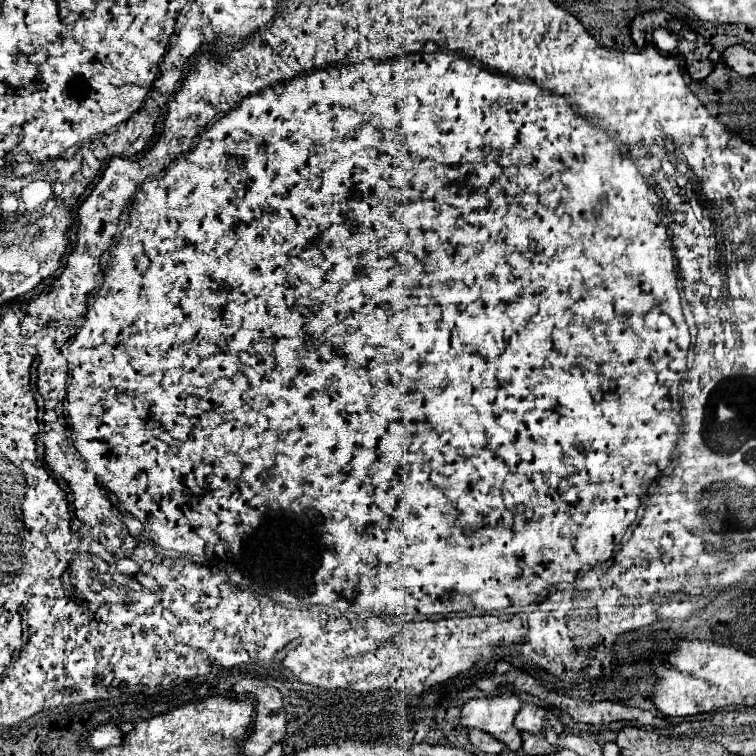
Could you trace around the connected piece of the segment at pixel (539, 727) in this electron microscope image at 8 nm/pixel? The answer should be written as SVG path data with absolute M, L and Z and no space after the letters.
M524 704L522 710L518 712L514 726L520 732L532 732L532 734L540 734L544 732L544 722L546 722L546 710L534 704Z

